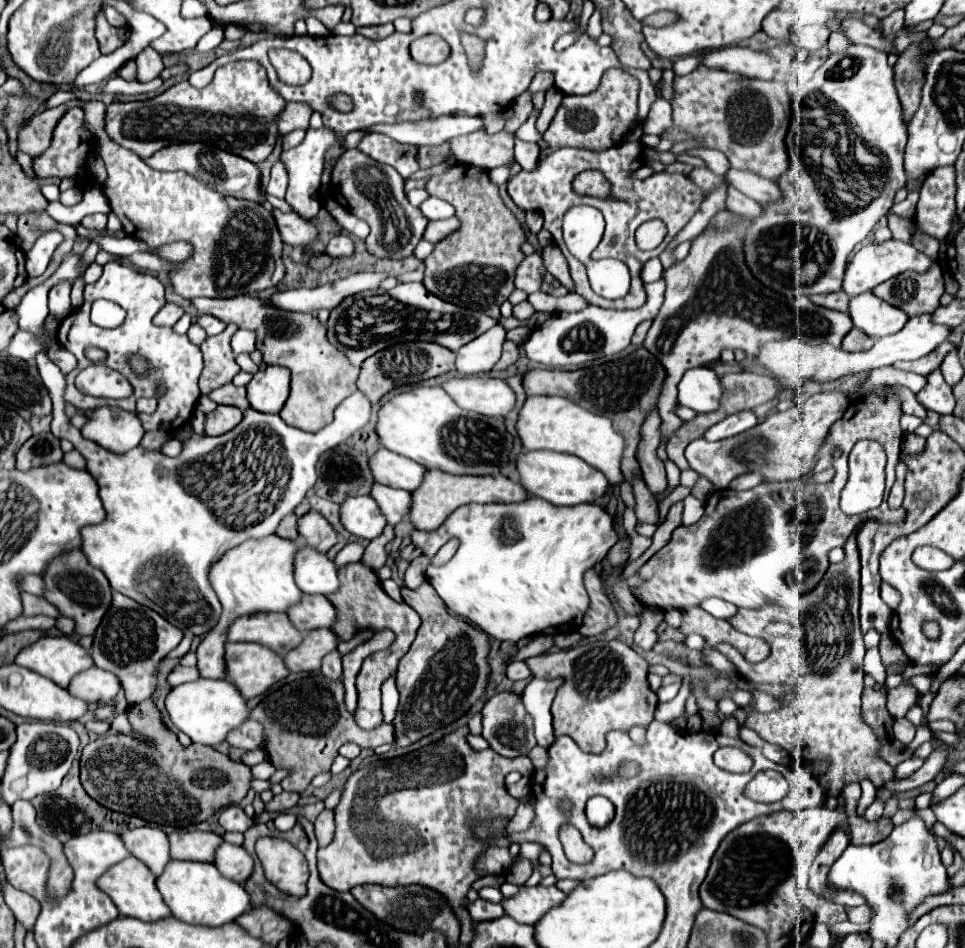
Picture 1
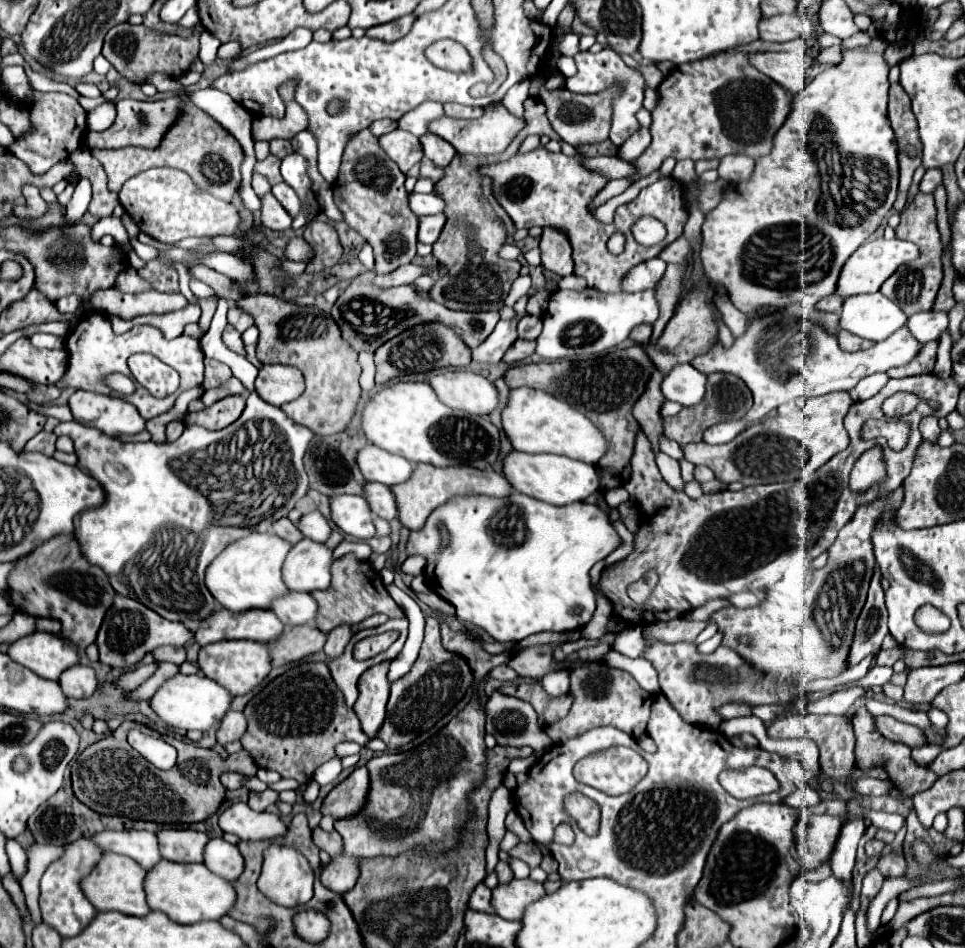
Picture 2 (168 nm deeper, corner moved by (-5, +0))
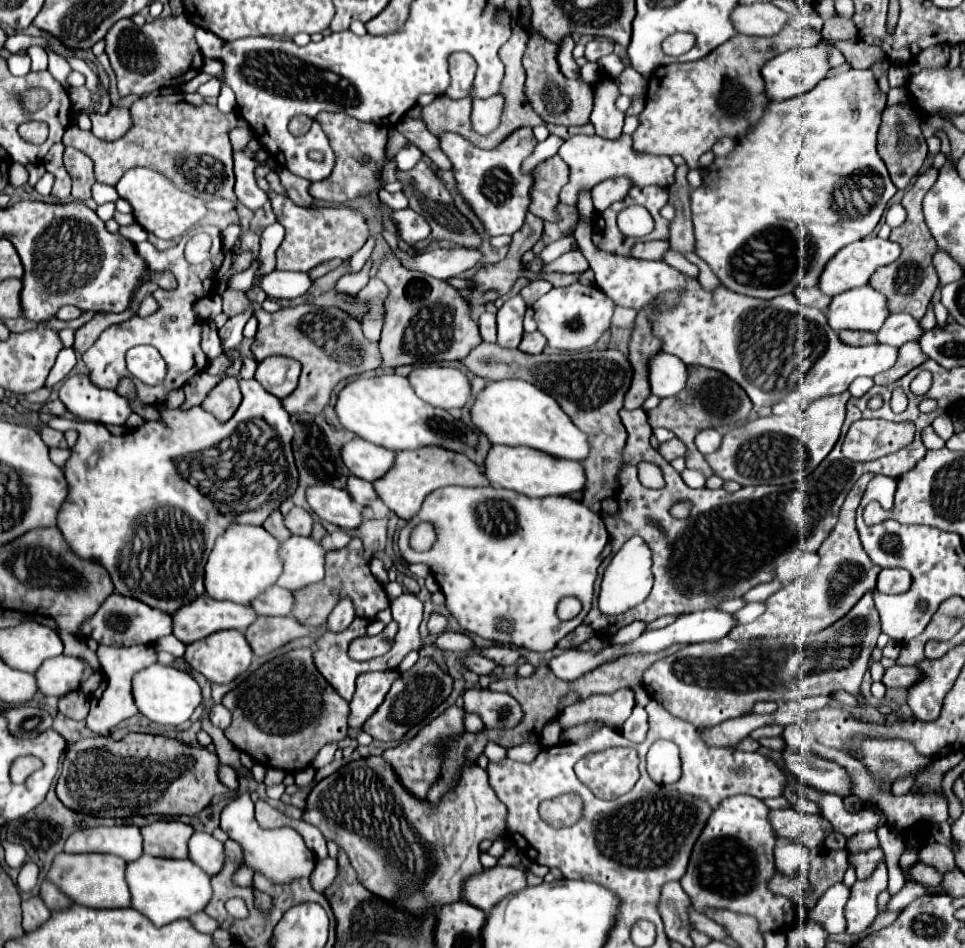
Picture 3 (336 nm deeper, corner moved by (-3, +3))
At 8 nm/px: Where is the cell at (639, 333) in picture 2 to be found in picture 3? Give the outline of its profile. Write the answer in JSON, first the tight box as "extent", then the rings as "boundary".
{"extent":[613,309,637,329],"boundary":[[[617,309],[615,311],[615,317],[613,317],[613,327],[623,327],[623,329],[631,329],[633,323],[635,323],[635,317],[637,317],[637,311],[633,309]]]}

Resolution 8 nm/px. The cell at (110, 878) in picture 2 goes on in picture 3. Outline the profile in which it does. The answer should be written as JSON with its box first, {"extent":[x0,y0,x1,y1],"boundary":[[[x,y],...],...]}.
{"extent":[49,853,131,909],"boundary":[[[59,853],[49,869],[49,879],[55,881],[75,903],[91,907],[91,909],[123,909],[131,907],[131,893],[125,881],[127,861],[115,857],[115,855],[67,855]]]}

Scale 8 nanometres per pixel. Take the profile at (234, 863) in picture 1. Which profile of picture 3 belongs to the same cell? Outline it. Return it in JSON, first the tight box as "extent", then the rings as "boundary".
{"extent":[189,833,225,875],"boundary":[[[195,833],[189,841],[189,859],[209,875],[217,875],[223,869],[225,847],[209,833]]]}

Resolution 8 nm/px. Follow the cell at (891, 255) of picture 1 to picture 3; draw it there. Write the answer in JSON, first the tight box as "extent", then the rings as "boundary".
{"extent":[819,237,901,297],"boundary":[[[867,237],[867,239],[861,239],[861,241],[855,241],[847,247],[843,247],[825,267],[821,279],[819,279],[819,289],[829,295],[829,297],[835,297],[843,291],[849,291],[849,289],[855,289],[855,287],[863,287],[869,283],[871,275],[883,267],[883,265],[889,265],[893,263],[897,257],[901,255],[901,247],[899,243],[891,241],[891,239],[881,239],[881,237]]]}

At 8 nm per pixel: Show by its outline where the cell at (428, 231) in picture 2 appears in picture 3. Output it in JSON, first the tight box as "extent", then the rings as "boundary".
{"extent":[391,209,431,245],"boundary":[[[401,209],[401,211],[395,211],[395,215],[391,215],[399,227],[399,237],[403,241],[407,241],[409,245],[415,245],[417,241],[423,241],[429,237],[431,229],[427,225],[427,221],[411,211],[411,209]]]}

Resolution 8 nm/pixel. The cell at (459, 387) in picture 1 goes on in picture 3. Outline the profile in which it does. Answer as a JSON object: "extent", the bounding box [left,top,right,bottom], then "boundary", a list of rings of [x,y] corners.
{"extent":[409,367,471,409],"boundary":[[[419,367],[409,373],[415,393],[441,409],[465,407],[471,399],[471,383],[455,367]]]}

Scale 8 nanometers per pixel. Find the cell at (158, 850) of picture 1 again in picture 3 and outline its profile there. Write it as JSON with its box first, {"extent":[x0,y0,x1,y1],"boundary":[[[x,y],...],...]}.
{"extent":[65,825,143,861],"boundary":[[[135,825],[91,827],[69,835],[65,853],[111,853],[125,861],[135,861],[143,855],[143,835]]]}

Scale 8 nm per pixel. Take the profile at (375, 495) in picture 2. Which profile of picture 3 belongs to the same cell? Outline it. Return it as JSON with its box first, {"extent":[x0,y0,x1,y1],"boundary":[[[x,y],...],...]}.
{"extent":[347,475,379,507],"boundary":[[[353,475],[347,479],[347,491],[353,497],[353,501],[359,503],[361,507],[369,507],[373,501],[379,499],[373,483],[369,483],[365,479],[357,479]]]}

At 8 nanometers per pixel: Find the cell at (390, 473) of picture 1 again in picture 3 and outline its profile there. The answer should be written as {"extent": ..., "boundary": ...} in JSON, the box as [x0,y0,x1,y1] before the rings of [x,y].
{"extent":[341,437,395,481],"boundary":[[[359,437],[343,445],[341,457],[343,457],[343,463],[347,465],[347,469],[355,477],[367,479],[367,481],[381,479],[395,465],[393,451],[387,451],[381,445],[369,443]]]}

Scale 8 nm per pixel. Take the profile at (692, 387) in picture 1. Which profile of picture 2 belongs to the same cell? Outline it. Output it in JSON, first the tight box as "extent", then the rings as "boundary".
{"extent":[661,364,707,406],"boundary":[[[677,364],[661,382],[661,392],[665,400],[679,402],[681,406],[693,406],[705,396],[707,376],[701,374],[691,364]]]}

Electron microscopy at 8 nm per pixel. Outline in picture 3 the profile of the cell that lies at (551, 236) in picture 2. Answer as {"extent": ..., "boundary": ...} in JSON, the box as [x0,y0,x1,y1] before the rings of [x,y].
{"extent":[531,155,569,221],"boundary":[[[559,155],[543,161],[535,169],[535,187],[531,191],[531,213],[543,221],[559,221],[559,191],[569,179],[569,167],[559,159]]]}

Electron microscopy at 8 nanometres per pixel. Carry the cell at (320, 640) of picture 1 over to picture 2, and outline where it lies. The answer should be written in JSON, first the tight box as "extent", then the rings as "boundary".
{"extent":[267,624,327,666],"boundary":[[[309,624],[285,628],[279,638],[275,638],[273,642],[267,644],[273,666],[283,666],[283,664],[299,660],[307,654],[323,650],[325,638],[327,636],[321,630],[317,630],[315,626],[309,626]]]}

